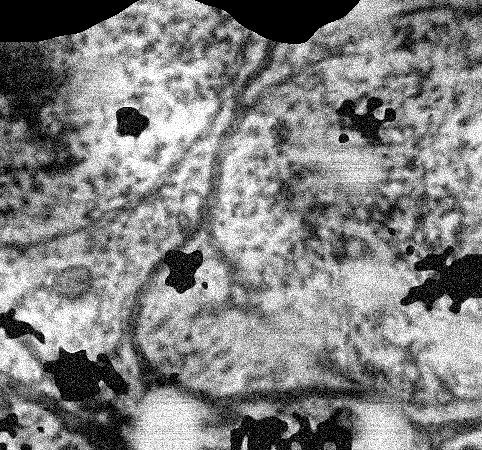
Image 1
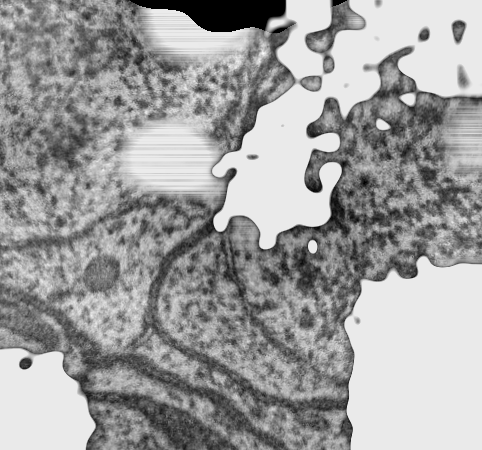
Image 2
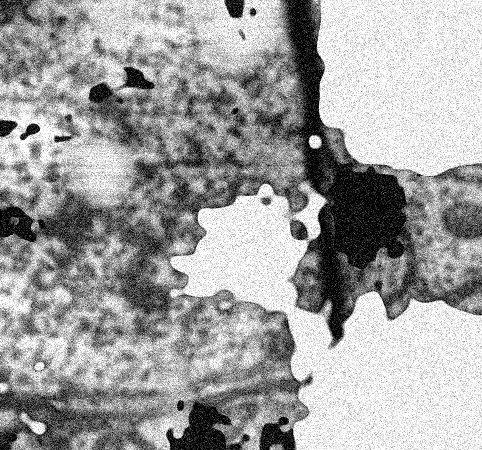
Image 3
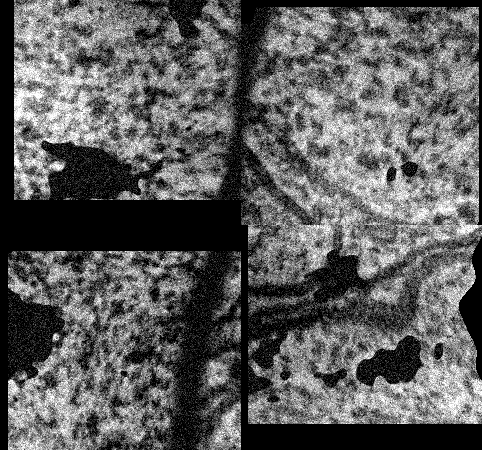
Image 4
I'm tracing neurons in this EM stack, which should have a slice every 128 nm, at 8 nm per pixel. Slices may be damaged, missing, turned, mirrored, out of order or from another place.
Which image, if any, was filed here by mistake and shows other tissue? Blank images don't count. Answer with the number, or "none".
none

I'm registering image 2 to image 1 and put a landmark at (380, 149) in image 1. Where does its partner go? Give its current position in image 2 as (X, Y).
(399, 146)

